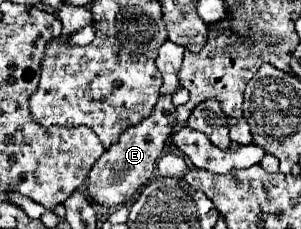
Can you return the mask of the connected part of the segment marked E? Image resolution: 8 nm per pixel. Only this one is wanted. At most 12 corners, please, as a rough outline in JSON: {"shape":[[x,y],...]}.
{"shape":[[171,94],[95,162],[87,198],[131,202],[153,176],[177,116]]}

